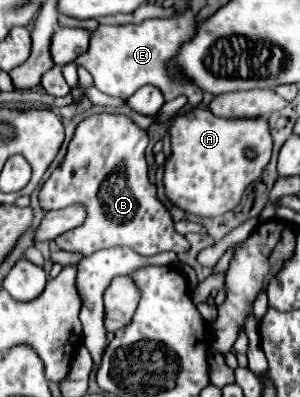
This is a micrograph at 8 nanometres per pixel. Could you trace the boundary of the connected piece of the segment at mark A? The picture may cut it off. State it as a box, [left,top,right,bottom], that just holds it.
[162,105,272,219]

